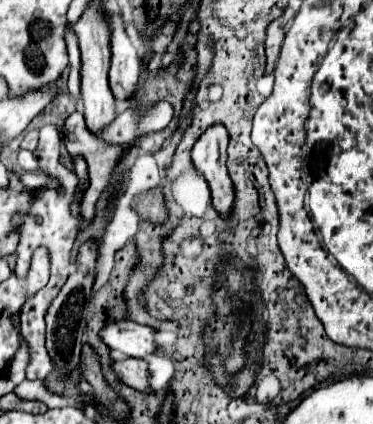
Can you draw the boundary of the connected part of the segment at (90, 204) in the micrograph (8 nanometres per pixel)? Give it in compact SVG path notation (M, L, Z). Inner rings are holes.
M73 112L73 114L65 120L61 132L63 132L63 136L65 136L65 148L67 148L67 152L69 152L71 156L83 154L85 160L87 160L87 168L89 168L89 188L87 188L87 194L83 196L81 210L83 210L85 220L89 222L89 220L93 218L93 210L95 210L95 202L97 202L99 194L101 194L101 192L105 190L105 186L109 184L109 174L111 174L111 170L115 168L115 164L119 162L121 154L123 154L129 146L127 146L127 144L123 144L123 146L103 144L103 140L101 140L99 136L95 136L91 130L87 130L87 124L85 124L85 118L83 118L81 112Z

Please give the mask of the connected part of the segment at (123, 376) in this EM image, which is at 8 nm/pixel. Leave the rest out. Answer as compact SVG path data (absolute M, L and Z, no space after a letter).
M127 358L127 360L115 360L111 364L117 378L137 390L149 390L149 372L147 362L141 358Z

